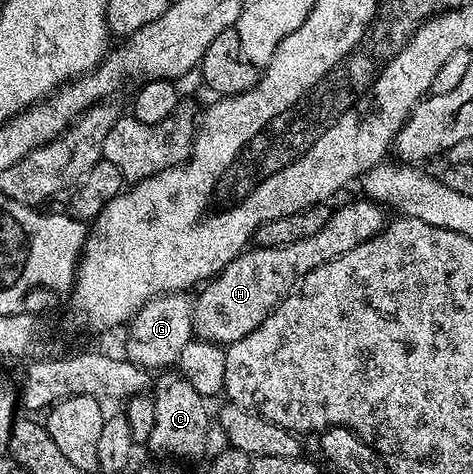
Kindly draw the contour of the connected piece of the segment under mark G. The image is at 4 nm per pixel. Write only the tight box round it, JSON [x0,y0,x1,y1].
[124,292,194,371]

